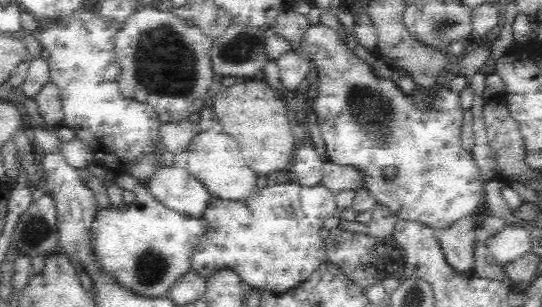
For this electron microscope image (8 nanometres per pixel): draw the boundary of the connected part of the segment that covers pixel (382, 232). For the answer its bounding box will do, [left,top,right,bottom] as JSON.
[339,204,397,243]

